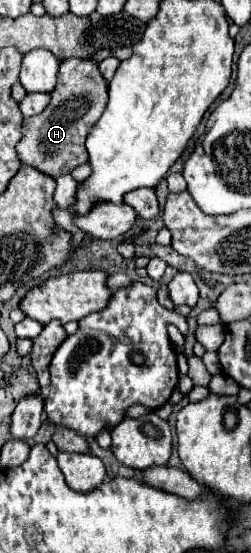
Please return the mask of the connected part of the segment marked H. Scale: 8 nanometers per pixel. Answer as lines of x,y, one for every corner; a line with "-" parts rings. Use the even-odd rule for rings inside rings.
83,58
63,60
49,106
41,114
23,120
23,138
17,144
19,160
45,174
51,174
53,178
59,174
69,174
75,166
87,162
87,130
91,130
93,122
101,118
105,104
107,82
99,72
97,62

